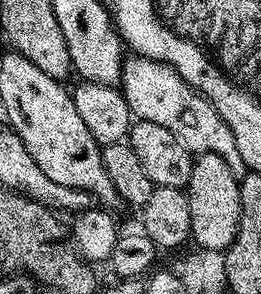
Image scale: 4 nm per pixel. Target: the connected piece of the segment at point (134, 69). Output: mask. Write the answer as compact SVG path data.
M128 55L123 61L123 78L121 91L131 107L135 120L157 122L157 126L165 126L170 130L192 154L212 152L229 164L229 170L237 177L244 175L243 159L237 154L237 141L233 139L233 130L213 110L213 106L194 88L189 86L167 64L150 60L144 56Z

